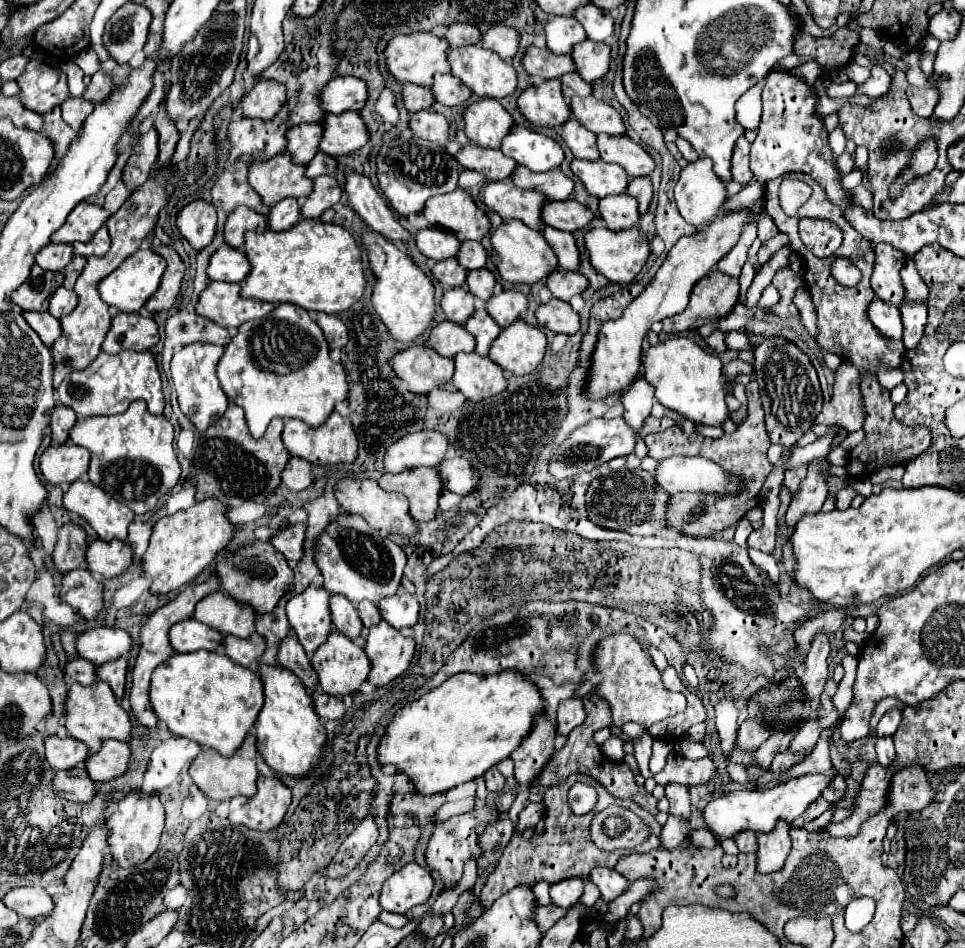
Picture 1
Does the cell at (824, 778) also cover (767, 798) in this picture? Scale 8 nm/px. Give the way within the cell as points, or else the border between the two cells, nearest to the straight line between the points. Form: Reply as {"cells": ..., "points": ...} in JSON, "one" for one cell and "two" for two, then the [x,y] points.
{"cells":"one","points":[[795,788]]}

